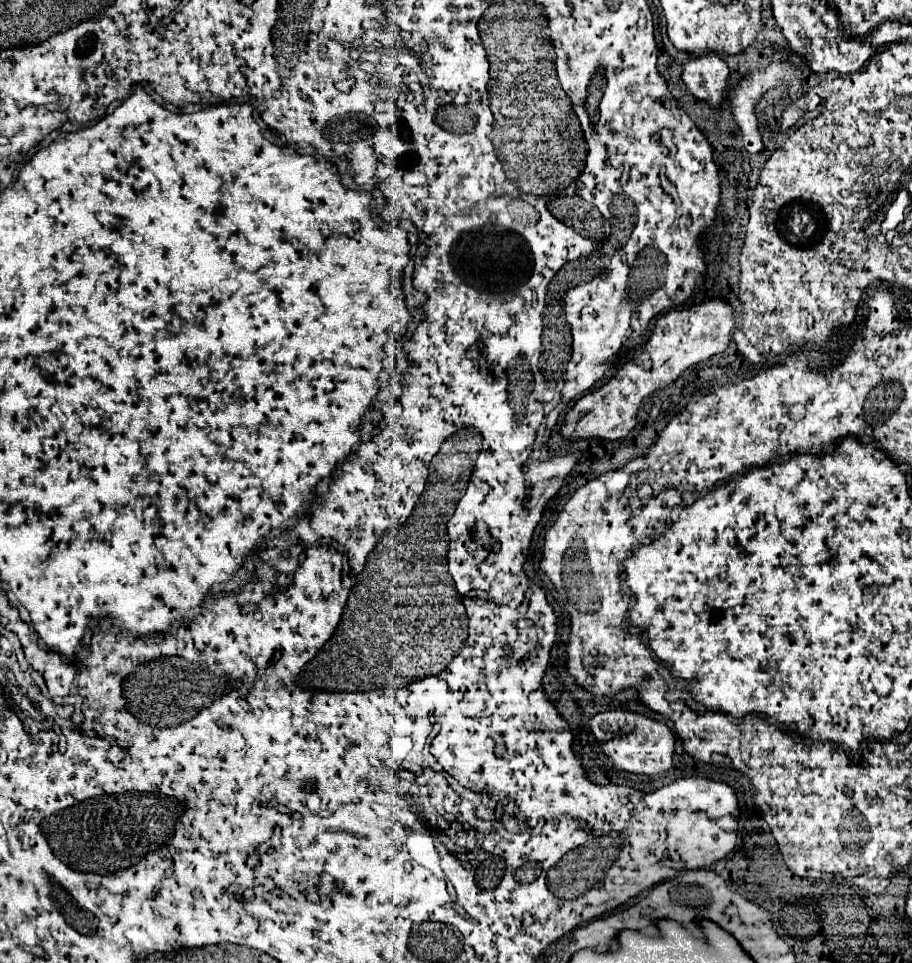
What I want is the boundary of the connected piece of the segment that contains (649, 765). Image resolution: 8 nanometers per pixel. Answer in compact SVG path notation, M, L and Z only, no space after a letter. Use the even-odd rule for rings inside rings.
M610 710L594 716L590 726L596 740L602 744L602 750L614 760L614 766L618 770L652 776L672 766L676 736L666 722L648 718L644 714L628 712L628 710Z

